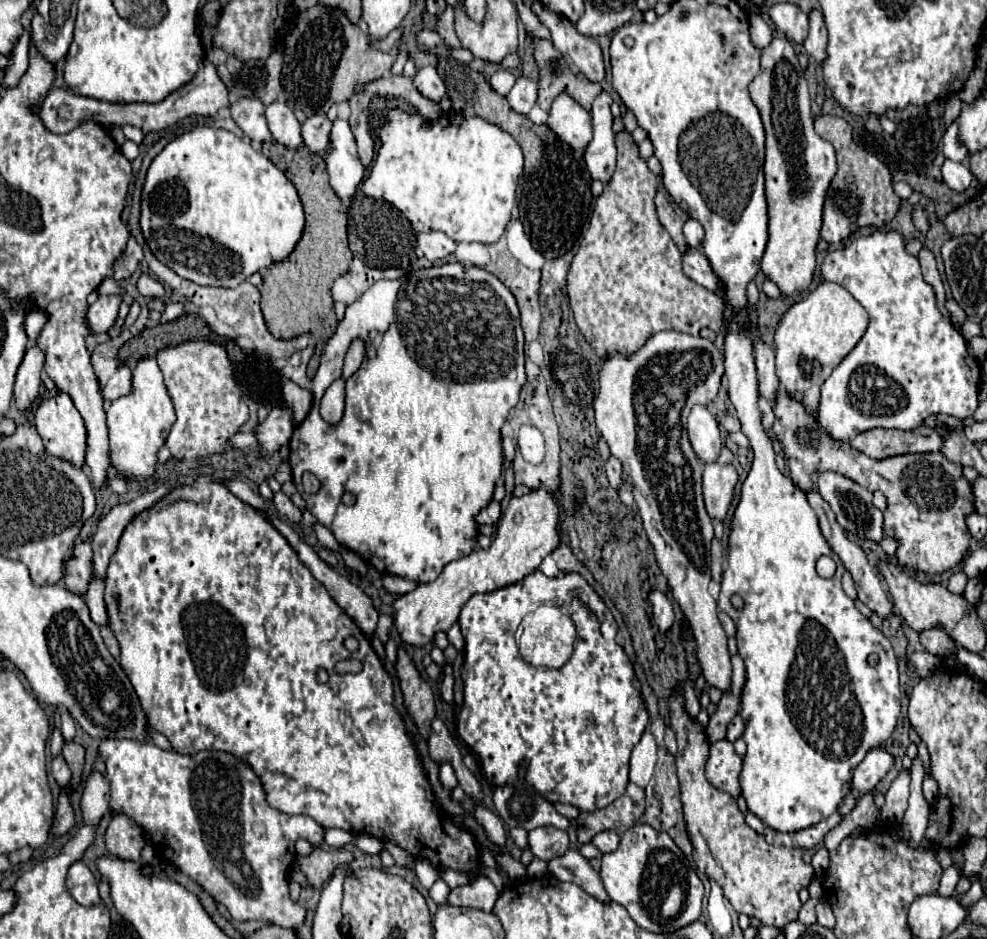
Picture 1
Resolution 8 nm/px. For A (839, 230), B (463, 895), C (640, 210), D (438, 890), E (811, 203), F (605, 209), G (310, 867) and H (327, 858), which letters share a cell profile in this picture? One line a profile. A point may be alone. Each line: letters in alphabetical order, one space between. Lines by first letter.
A
B
C F
D
E
G H

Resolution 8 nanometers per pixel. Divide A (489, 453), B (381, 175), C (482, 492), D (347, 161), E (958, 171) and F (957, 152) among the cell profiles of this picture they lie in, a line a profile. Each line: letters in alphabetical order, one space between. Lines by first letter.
A C
B
D
E
F

